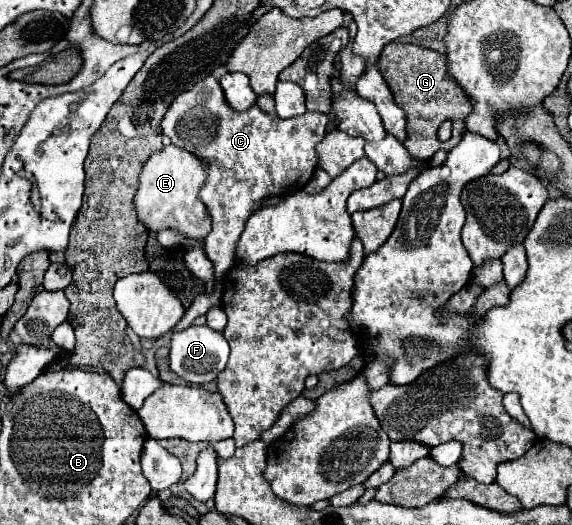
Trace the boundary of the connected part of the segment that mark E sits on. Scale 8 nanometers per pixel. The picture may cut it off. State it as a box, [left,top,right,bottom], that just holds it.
[134,144,210,238]

